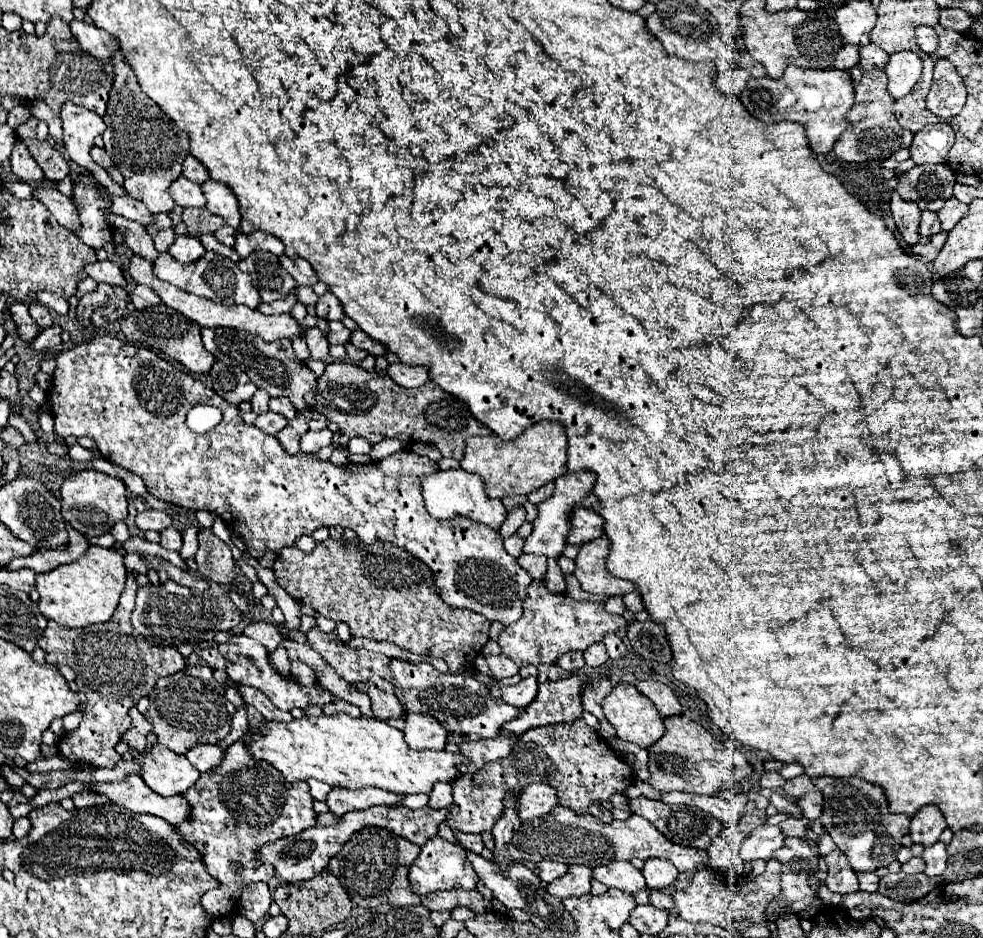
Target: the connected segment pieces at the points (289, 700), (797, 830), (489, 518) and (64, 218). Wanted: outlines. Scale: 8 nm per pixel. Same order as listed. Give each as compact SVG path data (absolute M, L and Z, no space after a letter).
M234 635L226 643L222 643L220 655L226 659L226 673L232 681L242 683L242 685L250 685L250 687L262 691L282 711L290 711L292 707L304 709L308 705L326 705L334 699L334 695L318 683L306 687L306 685L296 683L292 677L284 677L278 671L274 671L270 665L270 659L268 659L268 649L262 643L246 637L246 635Z
M790 817L784 823L780 823L780 829L788 837L806 837L806 827L804 825L806 825L806 819L794 819L794 817Z
M460 467L422 477L422 495L426 501L426 509L434 519L452 519L452 517L460 515L460 517L468 517L476 523L490 525L492 529L498 529L502 525L502 521L506 519L506 509L504 509L502 501L488 499L484 493L482 479Z
M34 187L34 199L38 199L56 217L56 221L62 227L66 227L70 231L74 231L74 229L80 227L78 213L76 213L76 207L74 207L72 199L68 199L60 191L56 191L56 189L44 189L44 187Z

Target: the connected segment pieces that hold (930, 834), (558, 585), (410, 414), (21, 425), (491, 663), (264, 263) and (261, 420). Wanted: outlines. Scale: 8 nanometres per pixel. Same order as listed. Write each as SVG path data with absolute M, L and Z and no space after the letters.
M926 805L926 807L922 807L922 809L912 817L910 837L912 837L912 843L930 847L930 845L934 845L934 843L940 839L940 835L942 835L944 829L946 829L946 821L944 821L944 817L940 815L938 807Z
M548 559L548 573L544 577L544 585L548 587L548 591L552 593L564 593L566 591L566 583L564 583L564 575L560 571L560 567L556 565L556 559Z
M328 363L324 375L316 381L316 389L310 391L310 407L322 413L328 421L338 423L338 427L348 437L364 437L372 445L396 437L404 445L430 443L440 449L444 457L456 461L462 459L464 441L472 435L490 435L490 429L472 417L468 407L442 391L436 383L428 381L418 389L398 387L388 375L368 373L362 367L350 363Z
M11 410L9 416L9 425L17 429L25 439L27 444L36 443L36 435L31 427L24 421L24 419L14 410Z
M496 655L496 657L486 657L488 661L488 667L492 669L492 677L494 679L502 679L502 677L510 677L510 675L516 675L520 671L520 667L508 659L506 655Z
M254 251L246 259L240 259L238 269L252 277L252 285L258 289L262 303L284 299L296 289L294 279L280 265L278 257L264 251Z
M272 411L258 415L256 421L254 421L254 425L256 425L258 429L262 429L264 433L268 433L268 435L276 435L280 429L286 427L286 423L288 423L288 421L286 421L282 415L272 413Z

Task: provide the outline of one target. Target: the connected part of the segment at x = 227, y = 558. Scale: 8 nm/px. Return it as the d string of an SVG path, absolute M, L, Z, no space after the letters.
M200 529L198 533L198 553L194 557L198 571L214 581L214 583L222 583L222 585L230 585L234 581L238 581L238 573L236 573L236 561L232 557L230 547L216 537L210 529Z

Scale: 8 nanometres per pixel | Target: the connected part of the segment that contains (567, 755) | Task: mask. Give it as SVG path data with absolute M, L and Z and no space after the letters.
M584 719L534 727L524 733L524 739L520 735L508 757L486 763L480 773L464 775L452 783L454 807L448 815L450 829L464 833L490 831L504 813L504 797L508 793L520 793L524 787L540 781L556 789L562 807L586 815L588 805L608 801L612 795L622 793L634 781L634 771L594 729L584 723Z

